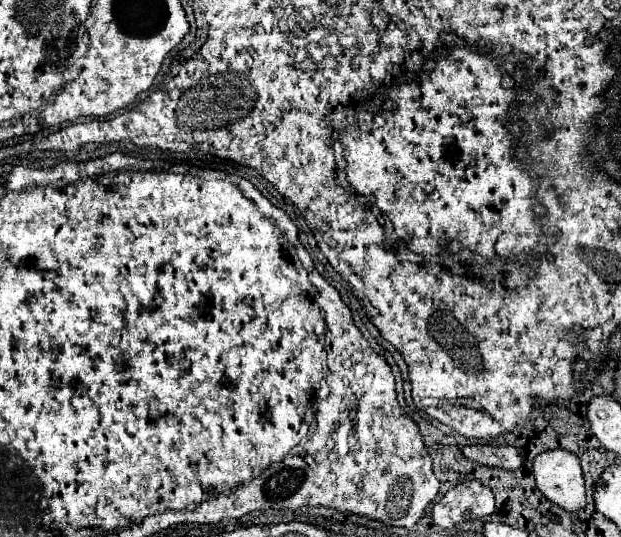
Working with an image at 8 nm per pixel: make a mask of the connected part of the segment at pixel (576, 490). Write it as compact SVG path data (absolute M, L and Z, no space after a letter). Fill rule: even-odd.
M561 448L539 454L533 462L537 488L547 500L567 512L587 506L585 480L579 458Z

